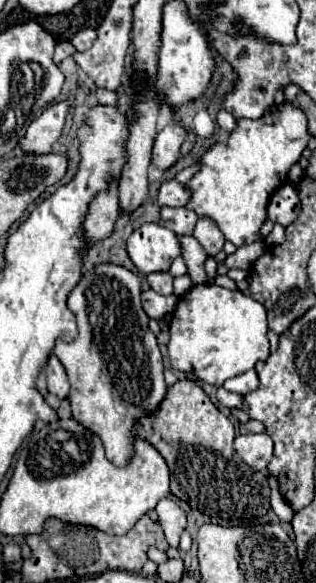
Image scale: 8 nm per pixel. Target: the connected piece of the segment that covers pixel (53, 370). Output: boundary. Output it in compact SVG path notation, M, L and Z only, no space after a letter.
M55 355L49 357L45 373L47 373L47 389L49 389L49 393L57 395L59 399L65 399L69 395L69 381L67 381L65 367L61 365L61 361Z

